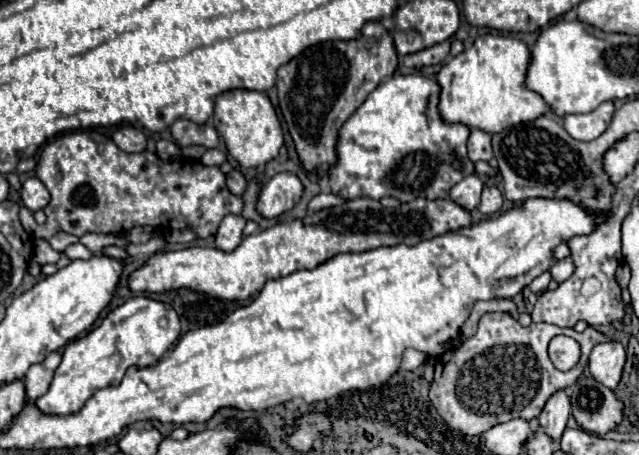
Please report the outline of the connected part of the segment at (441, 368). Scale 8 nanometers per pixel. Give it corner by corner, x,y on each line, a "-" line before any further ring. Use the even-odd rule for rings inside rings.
486,313
480,319
474,337
436,359
430,401
440,417
464,435
482,435
490,427
516,417
536,419
552,393
570,387
580,377
592,347
600,341
606,341
606,337
592,327
584,333
550,323
532,323
530,327
522,327
508,313
-
557,334
574,337
582,351
580,361
566,373
558,371
548,357
548,343

